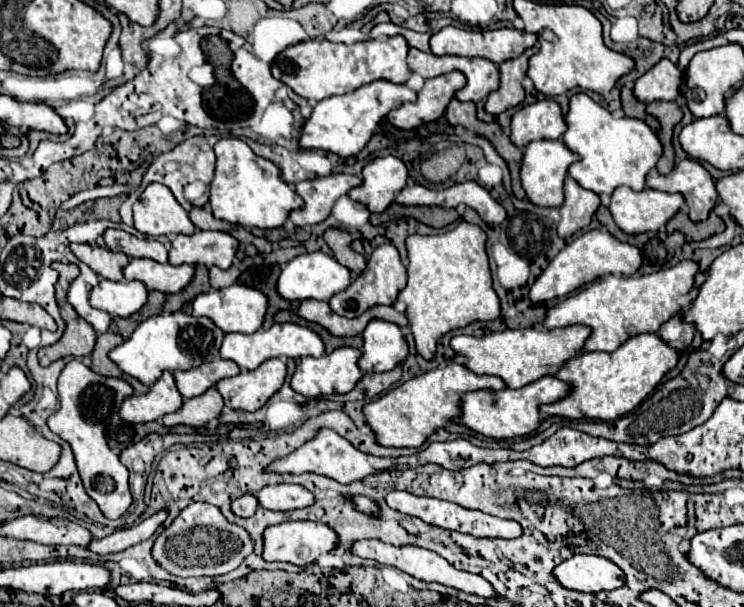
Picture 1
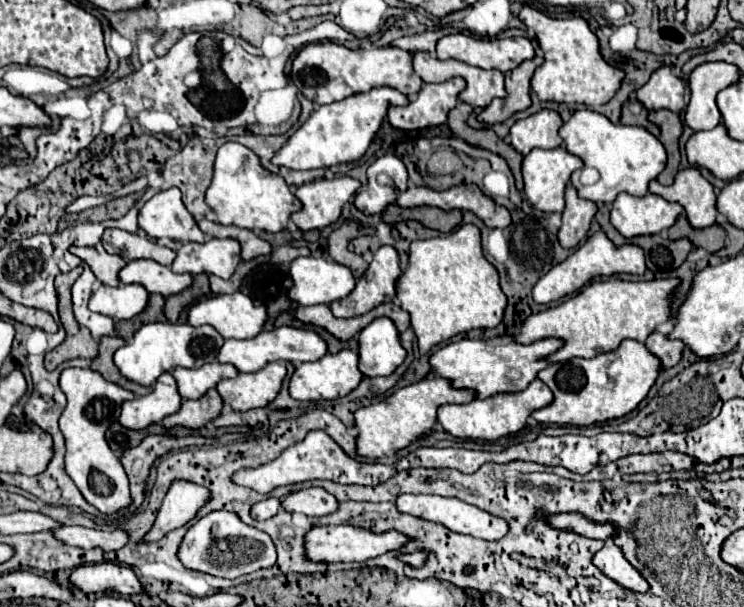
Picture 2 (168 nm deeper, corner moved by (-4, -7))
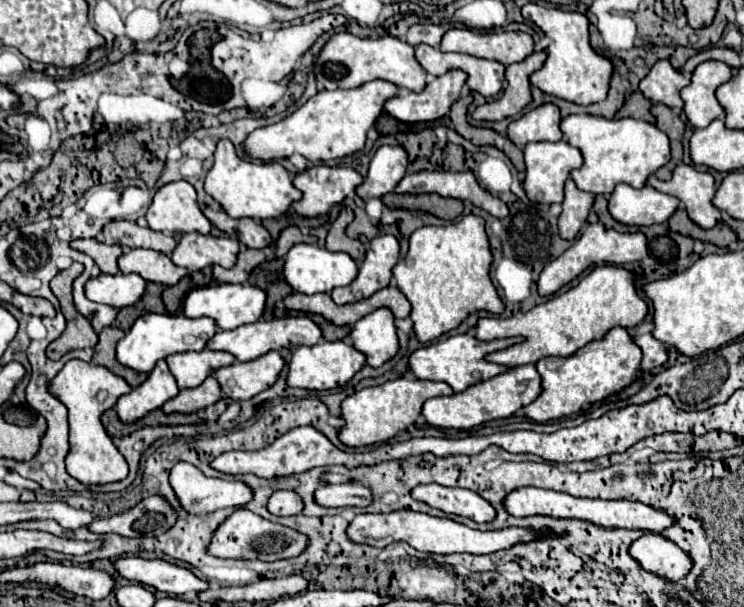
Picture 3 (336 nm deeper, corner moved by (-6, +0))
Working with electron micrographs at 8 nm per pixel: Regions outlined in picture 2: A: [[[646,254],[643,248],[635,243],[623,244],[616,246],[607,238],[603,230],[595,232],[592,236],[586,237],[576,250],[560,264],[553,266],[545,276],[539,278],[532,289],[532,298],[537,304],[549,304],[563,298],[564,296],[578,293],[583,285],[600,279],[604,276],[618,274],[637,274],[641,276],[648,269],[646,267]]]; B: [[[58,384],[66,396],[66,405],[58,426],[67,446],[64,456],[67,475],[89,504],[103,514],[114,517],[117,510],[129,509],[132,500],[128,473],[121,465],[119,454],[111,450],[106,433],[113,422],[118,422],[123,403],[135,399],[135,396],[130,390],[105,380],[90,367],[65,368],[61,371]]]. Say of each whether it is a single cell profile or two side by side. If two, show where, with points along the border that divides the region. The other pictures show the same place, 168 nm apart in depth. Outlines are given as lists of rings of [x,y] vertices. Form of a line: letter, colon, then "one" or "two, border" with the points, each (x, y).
A: one
B: one

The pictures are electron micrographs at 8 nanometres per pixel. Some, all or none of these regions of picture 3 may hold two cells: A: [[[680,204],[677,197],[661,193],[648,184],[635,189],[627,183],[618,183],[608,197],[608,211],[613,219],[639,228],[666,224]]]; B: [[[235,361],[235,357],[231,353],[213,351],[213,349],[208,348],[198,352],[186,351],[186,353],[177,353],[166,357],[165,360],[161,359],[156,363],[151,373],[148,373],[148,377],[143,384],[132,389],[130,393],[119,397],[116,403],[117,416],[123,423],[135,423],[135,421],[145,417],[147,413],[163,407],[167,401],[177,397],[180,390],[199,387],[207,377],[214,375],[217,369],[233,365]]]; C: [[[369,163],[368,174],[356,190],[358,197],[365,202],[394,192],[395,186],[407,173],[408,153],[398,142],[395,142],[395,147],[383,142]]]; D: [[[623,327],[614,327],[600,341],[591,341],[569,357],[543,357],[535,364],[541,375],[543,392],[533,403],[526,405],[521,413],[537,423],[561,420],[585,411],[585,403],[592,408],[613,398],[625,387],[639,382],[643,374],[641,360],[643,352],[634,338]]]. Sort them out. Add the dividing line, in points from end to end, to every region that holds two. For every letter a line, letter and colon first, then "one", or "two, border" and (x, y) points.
A: one
B: two, border (165, 360), (176, 380), (179, 390)
C: one
D: one

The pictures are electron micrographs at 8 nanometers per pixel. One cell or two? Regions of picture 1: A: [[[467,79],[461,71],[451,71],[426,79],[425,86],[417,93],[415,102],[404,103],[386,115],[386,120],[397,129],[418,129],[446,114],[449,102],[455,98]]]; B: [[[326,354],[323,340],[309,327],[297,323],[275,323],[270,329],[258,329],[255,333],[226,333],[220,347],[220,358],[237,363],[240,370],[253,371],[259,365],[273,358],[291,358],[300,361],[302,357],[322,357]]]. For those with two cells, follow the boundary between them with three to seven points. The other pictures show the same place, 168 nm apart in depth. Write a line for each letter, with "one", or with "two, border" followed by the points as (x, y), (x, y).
A: one
B: one

